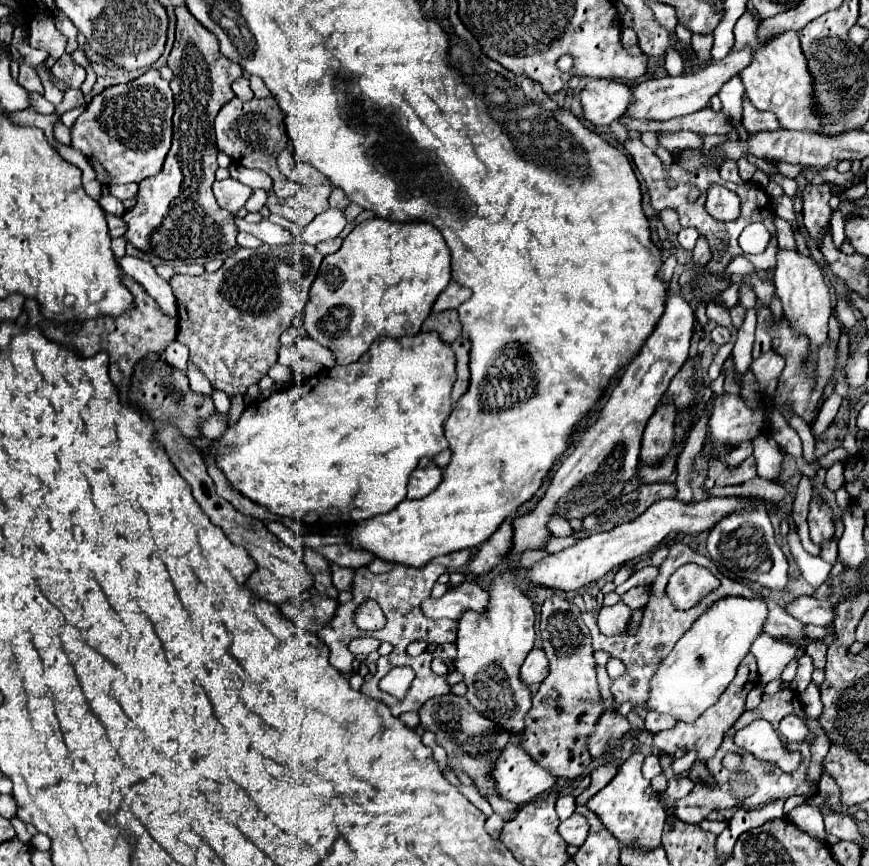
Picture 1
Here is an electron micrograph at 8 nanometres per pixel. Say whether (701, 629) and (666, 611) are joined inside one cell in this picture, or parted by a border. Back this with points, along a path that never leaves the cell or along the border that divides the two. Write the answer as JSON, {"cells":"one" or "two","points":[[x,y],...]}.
{"cells":"two","points":[[666,656],[674,649],[676,642],[691,628],[693,621],[696,621],[703,611],[706,611],[718,600],[726,598]]}

